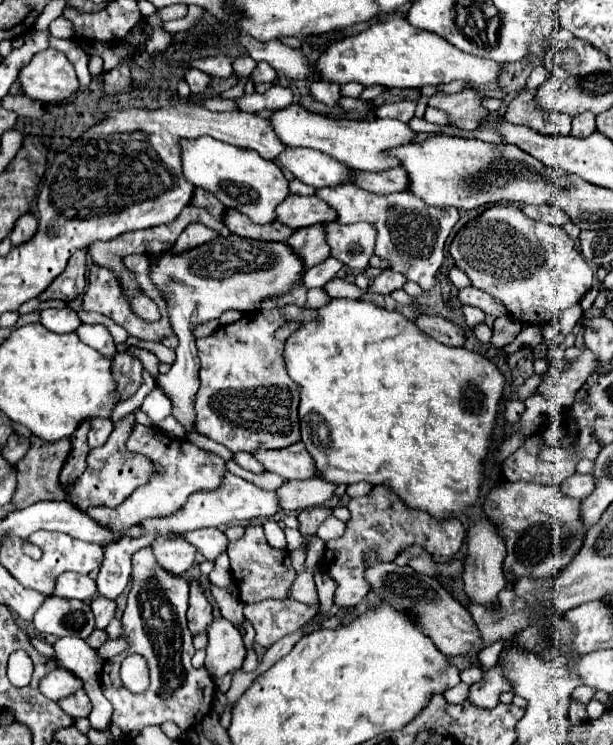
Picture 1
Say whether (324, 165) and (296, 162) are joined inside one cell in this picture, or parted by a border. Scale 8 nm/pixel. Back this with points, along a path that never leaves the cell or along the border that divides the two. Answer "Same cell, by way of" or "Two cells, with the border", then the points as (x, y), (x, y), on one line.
Same cell, by way of (310, 161)

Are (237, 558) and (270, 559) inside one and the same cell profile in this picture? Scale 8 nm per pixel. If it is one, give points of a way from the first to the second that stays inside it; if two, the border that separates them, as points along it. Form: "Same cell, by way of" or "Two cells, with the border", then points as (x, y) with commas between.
Same cell, by way of (255, 550)

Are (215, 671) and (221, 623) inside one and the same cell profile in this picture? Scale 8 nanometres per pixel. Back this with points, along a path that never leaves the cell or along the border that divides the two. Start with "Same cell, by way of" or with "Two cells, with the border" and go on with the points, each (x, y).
Same cell, by way of (218, 647)

